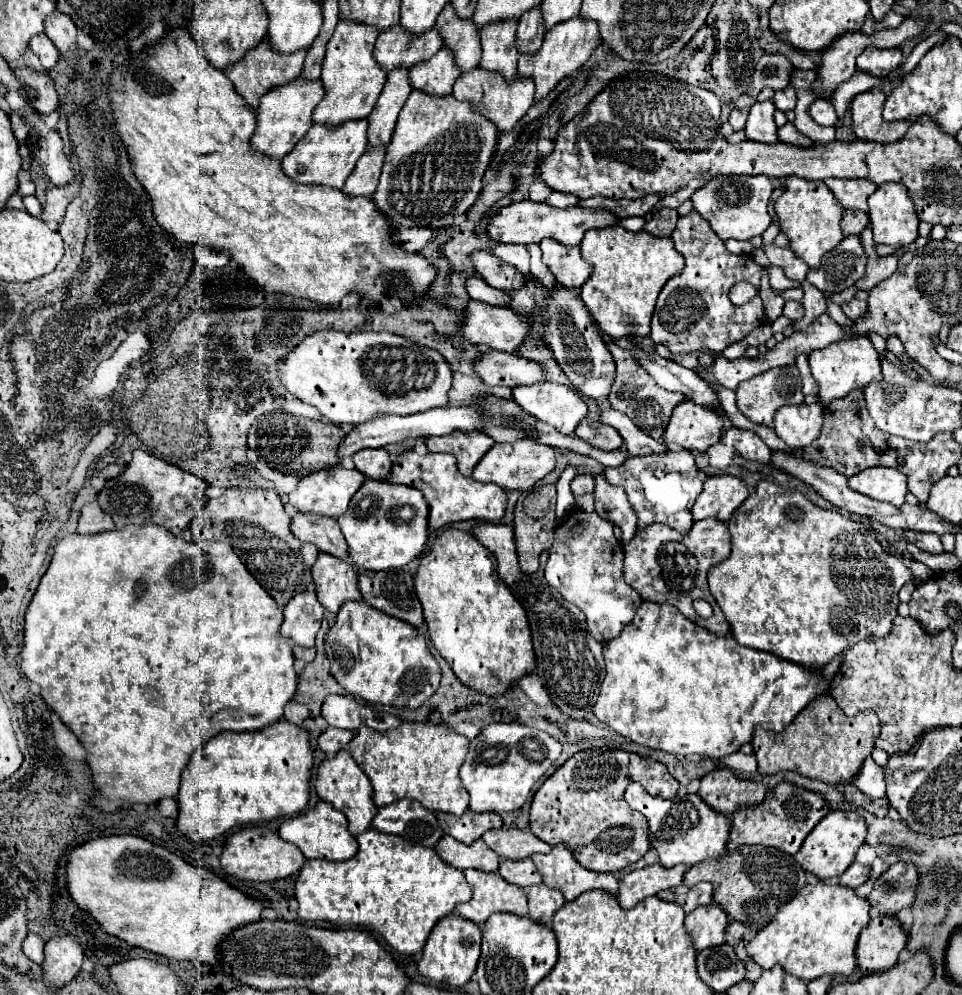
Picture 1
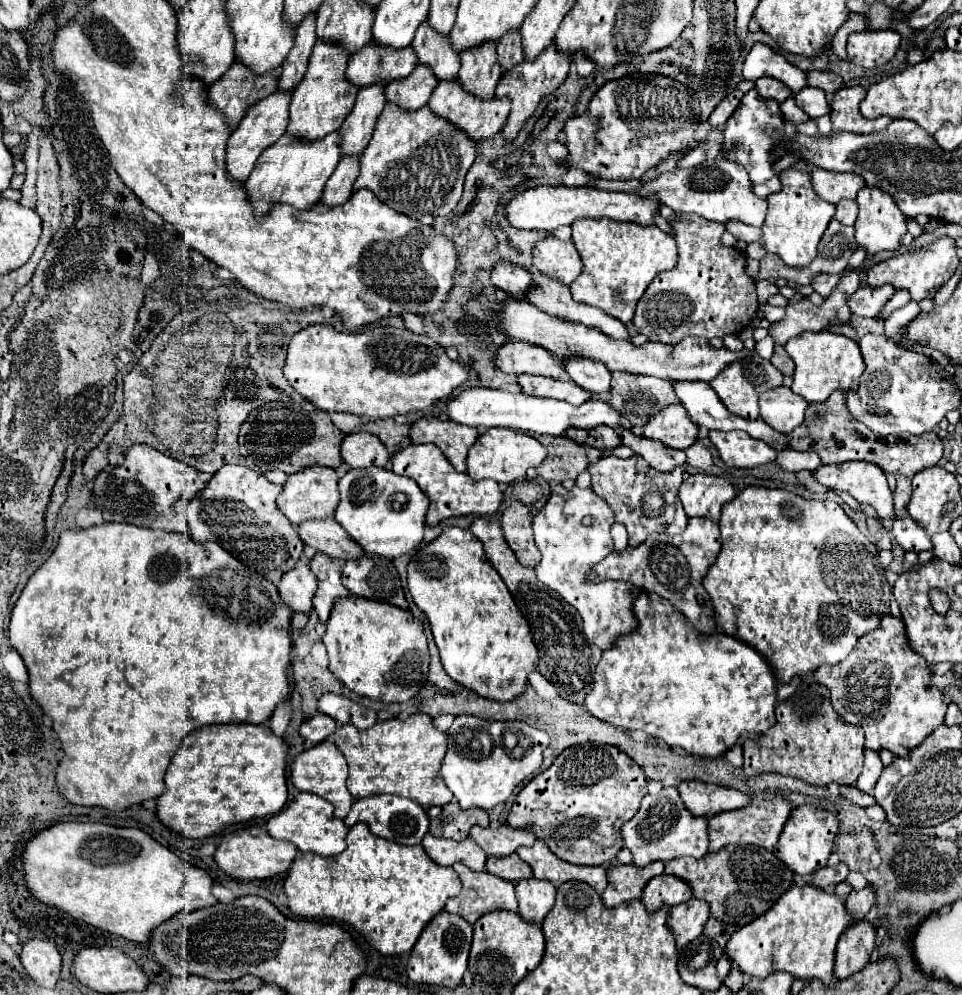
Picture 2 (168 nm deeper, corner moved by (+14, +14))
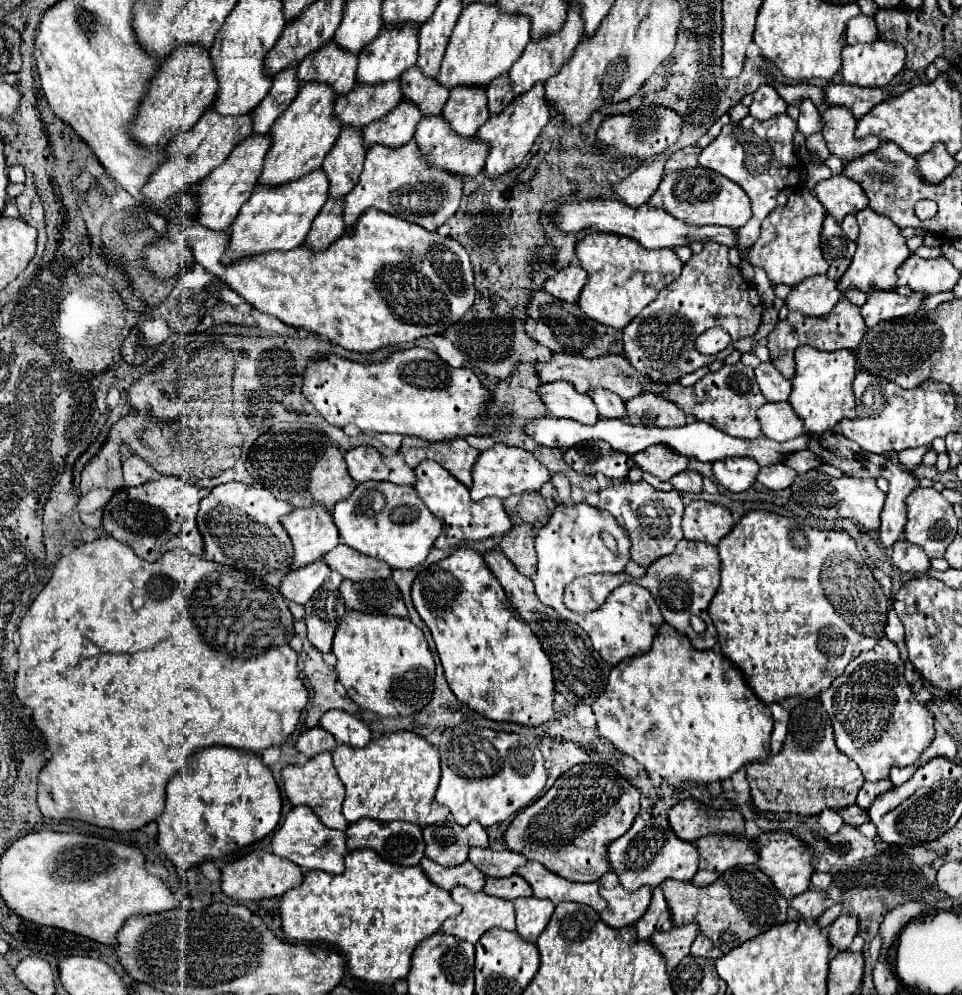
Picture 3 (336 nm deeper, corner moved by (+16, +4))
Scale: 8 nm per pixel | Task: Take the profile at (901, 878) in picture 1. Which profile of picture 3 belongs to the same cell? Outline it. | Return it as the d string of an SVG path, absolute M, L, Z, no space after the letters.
M842 914L842 916L836 918L834 924L830 924L830 928L828 928L828 942L836 950L846 950L848 944L852 942L852 938L856 936L856 932L858 932L856 916Z

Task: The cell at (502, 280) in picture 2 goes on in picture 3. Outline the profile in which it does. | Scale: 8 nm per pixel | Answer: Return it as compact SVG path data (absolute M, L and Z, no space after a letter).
M540 290L532 298L526 314L526 332L532 340L546 346L550 352L562 354L578 354L584 358L600 358L606 354L622 354L622 332L610 326L604 326L596 320L584 316L578 304L568 304L564 300L556 300L548 296L548 292Z

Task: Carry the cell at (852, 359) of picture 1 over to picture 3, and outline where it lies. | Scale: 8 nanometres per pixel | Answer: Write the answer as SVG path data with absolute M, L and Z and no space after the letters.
M800 346L796 350L796 376L792 380L790 404L794 412L804 420L806 434L824 434L832 430L840 420L856 418L852 382L856 376L856 356L852 350L822 352L812 346Z

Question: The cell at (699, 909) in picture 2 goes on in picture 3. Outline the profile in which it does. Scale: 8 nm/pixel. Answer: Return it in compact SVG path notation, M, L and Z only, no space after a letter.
M686 924L686 926L674 926L670 932L658 932L656 936L650 938L652 946L664 956L668 972L672 972L678 962L688 956L692 940L698 936L696 924Z

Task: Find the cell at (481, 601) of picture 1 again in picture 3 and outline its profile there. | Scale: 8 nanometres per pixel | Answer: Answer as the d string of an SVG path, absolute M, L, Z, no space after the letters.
M468 546L458 548L452 556L424 568L412 586L412 600L432 632L444 674L454 696L480 716L496 722L516 722L522 726L540 726L554 716L554 676L552 662L546 656L532 628L516 614L496 576L484 558Z

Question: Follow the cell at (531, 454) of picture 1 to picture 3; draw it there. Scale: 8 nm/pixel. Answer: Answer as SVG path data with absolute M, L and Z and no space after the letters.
M494 444L490 450L482 452L474 464L472 476L474 476L474 486L470 488L472 500L482 500L486 496L496 496L504 500L512 494L538 492L550 480L548 468L540 464L530 452L506 444Z

